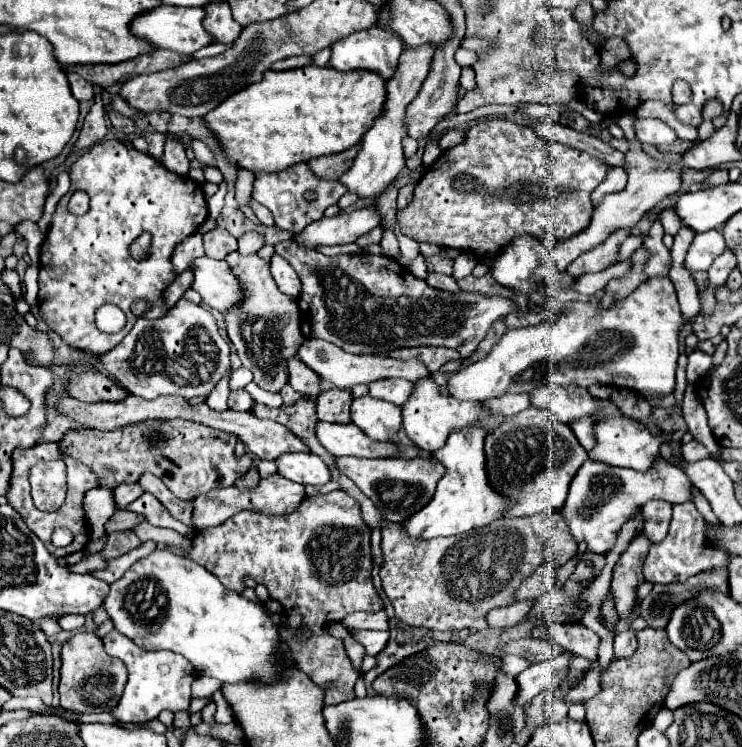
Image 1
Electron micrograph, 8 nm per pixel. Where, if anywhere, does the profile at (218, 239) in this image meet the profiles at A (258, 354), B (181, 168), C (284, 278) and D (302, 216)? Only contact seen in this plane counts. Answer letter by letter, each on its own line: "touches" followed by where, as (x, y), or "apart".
A: touches (228, 253)
B: apart
C: apart
D: apart

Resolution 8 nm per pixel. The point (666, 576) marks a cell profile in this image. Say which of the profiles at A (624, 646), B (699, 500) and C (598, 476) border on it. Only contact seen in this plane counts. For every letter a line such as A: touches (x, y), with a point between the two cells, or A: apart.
A: apart
B: touches (699, 512)
C: touches (681, 503)

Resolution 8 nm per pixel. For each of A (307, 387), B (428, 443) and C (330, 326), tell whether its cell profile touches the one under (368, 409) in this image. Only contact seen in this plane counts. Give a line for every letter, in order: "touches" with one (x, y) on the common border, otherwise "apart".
A: apart
B: touches (401, 417)
C: apart

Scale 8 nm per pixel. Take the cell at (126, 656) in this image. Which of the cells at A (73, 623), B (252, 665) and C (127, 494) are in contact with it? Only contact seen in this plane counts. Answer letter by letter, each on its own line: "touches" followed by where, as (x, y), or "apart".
A: apart
B: touches (157, 650)
C: apart

